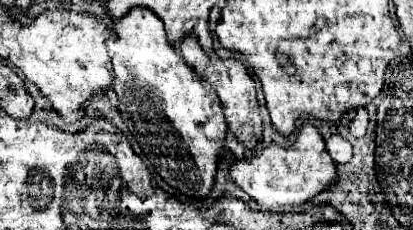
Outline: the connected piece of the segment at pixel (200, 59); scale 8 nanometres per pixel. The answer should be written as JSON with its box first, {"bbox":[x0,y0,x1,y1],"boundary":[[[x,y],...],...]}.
{"bbox":[178,37,262,149],"boundary":[[[184,37],[184,41],[180,41],[178,45],[184,61],[206,81],[212,83],[212,87],[216,89],[224,115],[226,115],[226,123],[230,127],[230,131],[238,137],[238,141],[252,149],[262,141],[262,119],[258,113],[258,101],[256,101],[256,91],[254,91],[254,79],[248,75],[246,67],[240,63],[240,59],[236,57],[228,57],[228,59],[220,59],[220,57],[210,57],[202,51],[200,43],[196,41],[196,37]]]}

